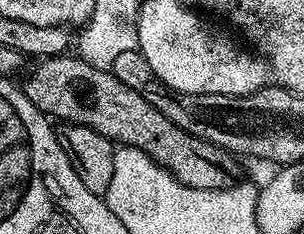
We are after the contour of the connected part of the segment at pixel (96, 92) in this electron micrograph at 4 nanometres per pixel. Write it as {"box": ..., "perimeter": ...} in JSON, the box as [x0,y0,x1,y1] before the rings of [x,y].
{"box":[21,54,240,190],"perimeter":[[[75,54],[49,56],[32,64],[35,65],[32,66],[31,73],[21,80],[21,87],[25,98],[29,98],[29,102],[33,102],[33,106],[37,106],[37,110],[41,110],[44,116],[59,122],[89,126],[116,145],[141,150],[149,154],[149,158],[156,160],[162,168],[172,172],[185,186],[193,186],[197,190],[228,188],[240,179],[240,161],[232,153],[226,148],[219,148],[213,142],[190,136],[185,130],[181,130],[181,126],[169,122],[169,118],[165,118],[165,114],[161,114],[161,110],[157,110],[153,104],[145,102],[145,98],[137,94],[137,90],[129,90],[129,86],[117,82],[112,72],[97,69]]]}

